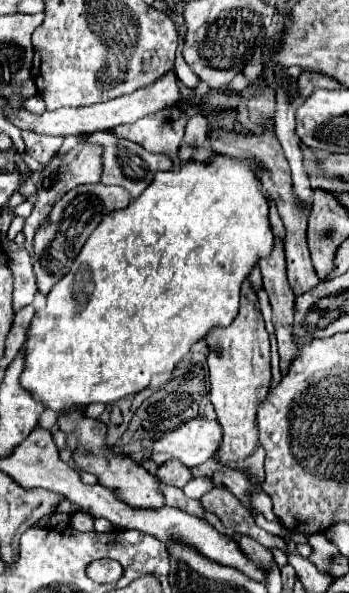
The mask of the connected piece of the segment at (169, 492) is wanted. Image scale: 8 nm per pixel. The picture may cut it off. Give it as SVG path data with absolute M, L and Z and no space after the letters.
M161 484L161 490L163 490L165 498L167 498L167 506L179 508L179 510L187 508L187 496L183 494L183 490L179 490L175 486L163 486L163 484Z

